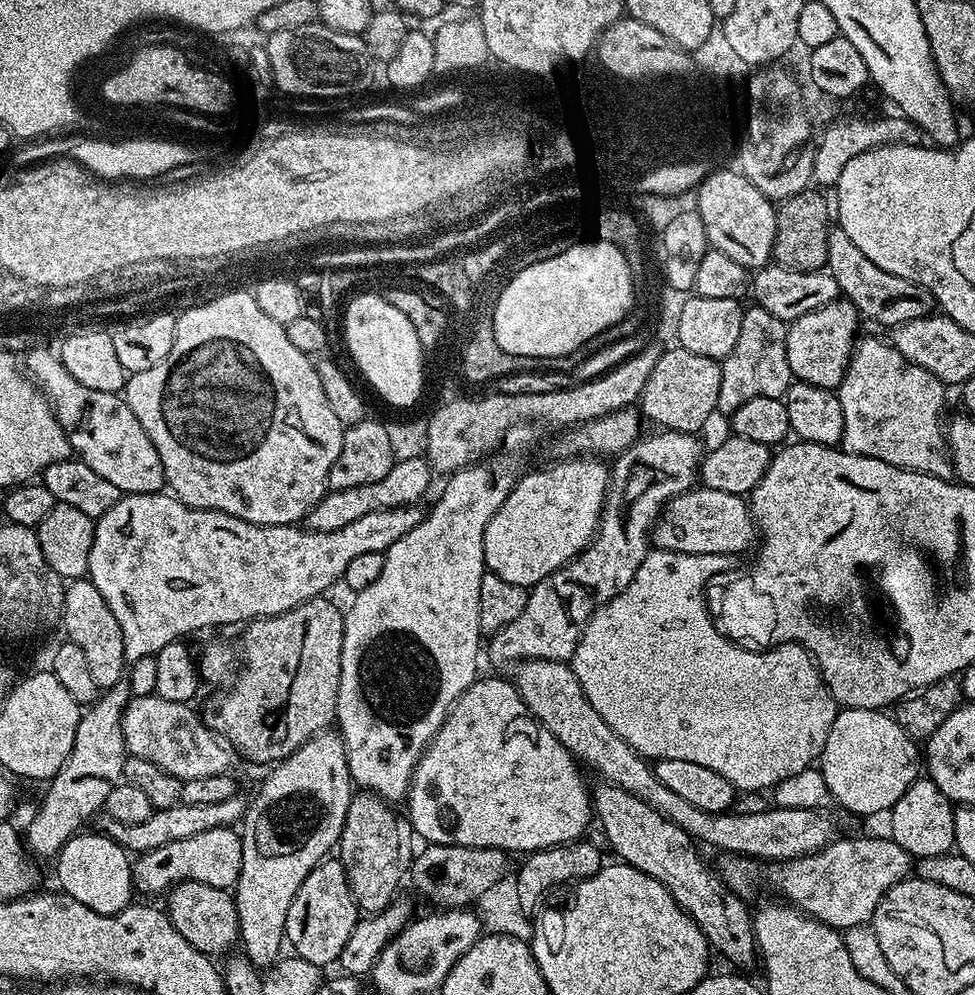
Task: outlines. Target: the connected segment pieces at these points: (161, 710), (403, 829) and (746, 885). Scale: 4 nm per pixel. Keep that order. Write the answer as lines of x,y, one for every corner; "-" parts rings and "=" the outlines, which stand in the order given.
155,694
132,696
122,714
122,738
128,747
128,755
146,758
148,762
154,762
154,766
162,766
162,770
174,774
174,778
181,782
190,778
206,778
210,774
231,773
233,749
204,723
201,713
192,707
191,703
166,702
166,698
=
355,793
346,814
343,832
338,845
338,859
346,870
347,885
350,886
351,896
357,907
366,914
381,912
386,905
391,904
397,895
398,884
407,877
416,853
416,835
407,817
398,818
387,801
382,800
375,793
=
887,835
856,836
853,840
836,838
820,852
811,852
809,856
799,856
793,860
768,862
763,866
760,860
750,856
728,854
721,860
724,861
721,862
720,868
718,867
719,875
724,885
736,896
749,898
748,896
754,895
759,890
760,884
768,883
780,895
777,897
783,898
793,908
798,908
807,916
813,916
815,920
829,924
831,928
837,930
847,930
859,924
868,924
878,902
882,902
888,889
905,879
914,868
914,857
906,850
902,850
902,846
898,846
898,842
894,842

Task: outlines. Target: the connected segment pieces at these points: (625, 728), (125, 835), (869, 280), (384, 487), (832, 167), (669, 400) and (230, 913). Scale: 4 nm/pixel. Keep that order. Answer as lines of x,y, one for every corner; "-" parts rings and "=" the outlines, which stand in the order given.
649,551
642,566
638,566
638,574
634,574
634,582
630,582
630,586
626,586
622,594
610,598
610,602
594,610
582,630
580,641
572,654
570,667
578,678
582,694
586,694
590,706
594,706
598,714
602,714
602,722
606,722
606,726
610,726
610,730
614,730
618,738
622,738
641,756
652,762
662,758
695,762
697,766
706,766
706,770
714,770
714,774
722,774
722,778
726,778
732,787
741,793
760,792
763,788
775,789
776,784
790,778
790,774
798,774
819,761
823,746
826,745
826,736
830,733
831,724
836,718
838,705
835,698
828,693
824,679
820,676
820,669
816,667
816,661
800,644
778,644
775,648
764,651
749,650
721,636
719,630
712,625
706,603
708,579
714,574
725,572
727,568
733,567
733,564
731,556
=
237,794
225,798
222,802
201,802
199,806
181,802
169,808
158,808
153,810
150,818
146,818
146,822
123,824
117,820
108,820
102,832
103,835
109,836
111,840
123,846
129,854
158,850
158,846
166,846
166,842
185,840
194,834
202,834
202,830
231,828
239,825
243,821
246,809
246,800
242,796
=
838,226
828,229
826,270
832,275
834,282
838,282
841,297
852,303
865,321
873,320
874,323
881,324
881,329
887,330
900,323
910,322
911,319
933,315
934,301
927,288
906,278
898,278
898,274
882,270
882,266
874,266
874,262
870,262
870,258
866,258
866,254
862,254
862,250
854,246
854,242
850,242
846,230
=
416,456
409,460
397,460
390,474
386,474
386,478
381,478
379,482
370,482
370,486
353,486
350,490
329,491
308,513
307,527
314,532
342,530
342,526
350,526
350,522
374,510
419,505
419,500
428,492
428,476
430,477
430,469
427,459
=
891,114
884,118
854,118
852,116
836,117
815,139
813,148
815,150
814,161
811,163
811,185
820,190
833,189
838,178
841,177
842,170
846,162
856,158
858,154
865,153
866,150
879,148
888,144
906,144
913,141
915,124
899,114
=
672,346
664,350
650,378
643,387
638,408
661,429
670,432
699,433
699,428
717,411
718,390
722,390
721,361
702,358
702,354
690,354
690,350
=
181,880
179,884
172,885
166,893
168,905
166,911
174,930
194,946
194,950
203,952
213,958
219,957
219,952
227,953
233,943
237,943
240,927
238,926
238,910
231,891
206,886
206,882

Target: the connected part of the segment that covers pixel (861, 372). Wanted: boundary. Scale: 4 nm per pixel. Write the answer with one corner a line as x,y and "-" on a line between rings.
872,336
865,340
864,337
857,339
838,389
842,402
842,438
839,447
850,454
890,462
890,466
952,480
954,473
946,439
944,391
946,385
943,381
922,366
907,361
887,339
875,340

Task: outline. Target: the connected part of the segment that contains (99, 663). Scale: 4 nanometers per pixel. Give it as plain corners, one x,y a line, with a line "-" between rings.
87,578
73,580
65,587
63,624
65,632
63,635
85,652
94,682
98,682
101,690
112,688
119,680
125,679
126,661
122,626
118,626
118,618
114,618
110,606
106,606
106,598
102,598
98,586
94,586
91,580

